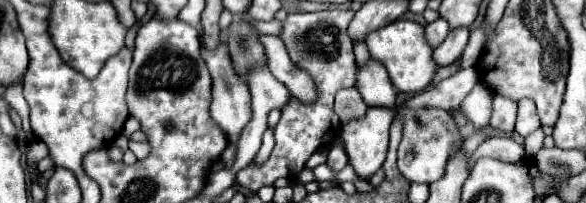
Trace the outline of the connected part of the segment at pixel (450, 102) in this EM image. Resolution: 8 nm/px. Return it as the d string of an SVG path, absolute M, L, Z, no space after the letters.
M463 68L447 80L441 80L437 86L413 96L407 106L439 106L445 110L455 110L463 98L477 84L477 72L473 68Z

